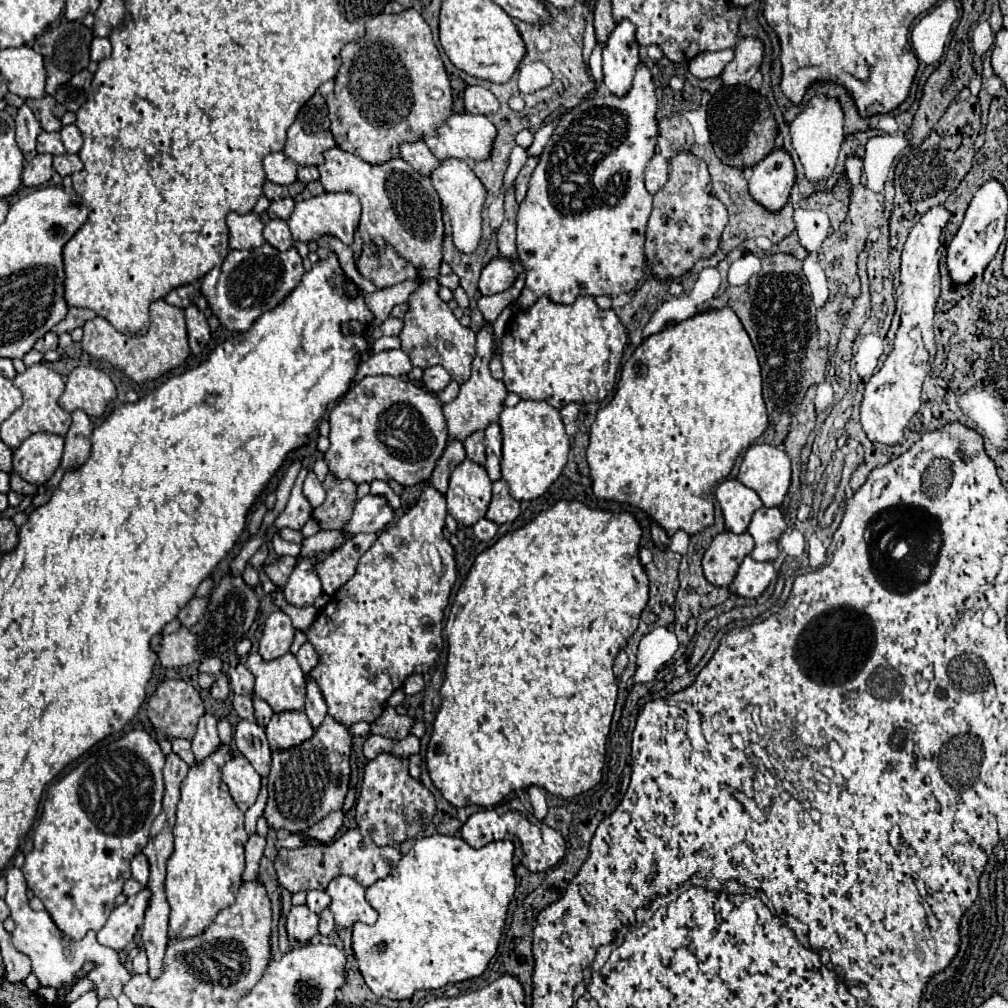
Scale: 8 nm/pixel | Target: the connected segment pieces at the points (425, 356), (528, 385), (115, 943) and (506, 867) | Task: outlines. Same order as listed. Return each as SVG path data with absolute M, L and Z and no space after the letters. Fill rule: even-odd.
M331 148L325 152L325 162L319 166L321 184L325 192L351 192L357 194L363 204L363 216L359 234L363 242L371 242L377 248L391 244L407 262L417 268L419 286L409 294L409 310L403 316L403 330L399 334L401 350L411 358L414 367L426 369L435 364L449 370L451 378L463 384L469 378L471 362L475 358L475 332L463 326L439 298L439 264L443 244L443 218L439 196L427 176L415 172L405 160L395 158L383 164L367 164L361 158Z
M541 296L523 316L515 316L503 336L503 384L509 392L519 394L523 400L545 400L555 408L563 408L569 402L601 402L609 390L613 390L617 366L627 344L627 332L621 328L613 310L597 308L591 296L581 296L573 304L555 304L547 296Z
M143 886L141 892L137 892L135 896L129 896L125 904L117 906L111 912L109 920L105 922L105 926L97 932L99 944L123 950L127 942L135 936L139 924L143 922L149 900L151 900L151 890L149 886Z
M435 834L429 838L421 838L415 842L415 846L409 850L409 854L405 854L399 864L391 870L391 874L383 880L377 880L373 886L367 888L367 902L377 910L379 918L373 926L369 924L355 924L353 926L353 952L355 958L359 962L359 970L367 982L367 986L377 994L377 996L385 996L391 1000L405 1000L411 998L415 990L435 990L441 986L447 986L451 982L463 982L475 976L481 976L489 964L489 960L495 956L503 928L505 928L505 918L507 918L507 908L509 902L513 900L513 892L515 892L517 880L515 880L515 872L513 872L513 844L509 840L499 840L499 842L491 842L483 848L471 848L463 838L459 836L443 836L443 834Z

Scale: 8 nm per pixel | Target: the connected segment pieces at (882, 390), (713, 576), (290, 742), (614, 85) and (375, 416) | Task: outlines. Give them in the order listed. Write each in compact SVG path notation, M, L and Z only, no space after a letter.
M935 206L911 228L901 254L899 294L903 296L901 324L895 334L893 350L883 362L881 370L871 376L865 384L861 402L861 424L871 442L893 446L901 442L903 430L919 410L921 404L921 384L931 370L935 356L933 340L933 304L939 298L939 258L937 250L941 246L941 230L949 220L949 212L943 206Z
M725 530L717 534L703 556L705 578L713 586L727 588L733 582L739 564L751 550L753 550L753 538L747 532L733 534Z
M281 712L273 714L265 726L271 750L289 750L313 736L313 728L305 712Z
M623 20L615 26L607 44L603 46L605 86L619 98L629 92L635 68L639 64L639 44L633 32L633 24L629 24L629 20Z
M365 376L361 382L349 388L349 392L333 406L329 412L329 450L325 452L325 462L337 478L349 478L355 484L373 480L397 480L403 486L415 486L425 482L435 462L441 458L447 442L445 416L441 412L441 402L435 394L419 388L411 382L393 376Z

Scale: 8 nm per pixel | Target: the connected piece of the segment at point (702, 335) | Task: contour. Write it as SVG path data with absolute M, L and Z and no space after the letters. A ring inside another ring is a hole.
M721 308L721 310L709 310L695 314L683 322L677 322L669 328L663 328L657 334L651 334L641 342L641 346L633 352L633 356L623 364L621 368L621 378L617 382L617 392L613 400L597 412L597 418L591 426L591 442L587 448L587 462L591 468L591 480L593 480L593 492L599 500L615 500L615 502L625 502L631 506L641 508L647 512L653 520L657 520L667 536L673 536L677 528L683 528L687 534L697 534L703 528L713 524L713 490L715 486L729 476L731 468L735 466L737 456L743 452L743 448L749 448L767 428L767 412L765 412L765 402L763 402L763 386L761 386L761 366L755 354L755 348L751 344L749 334L745 332L741 320L731 308Z

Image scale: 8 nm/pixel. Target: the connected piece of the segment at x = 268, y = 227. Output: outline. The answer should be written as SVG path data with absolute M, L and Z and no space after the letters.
M273 218L263 228L263 238L277 250L289 250L293 246L293 238L289 232L289 226L281 218Z

